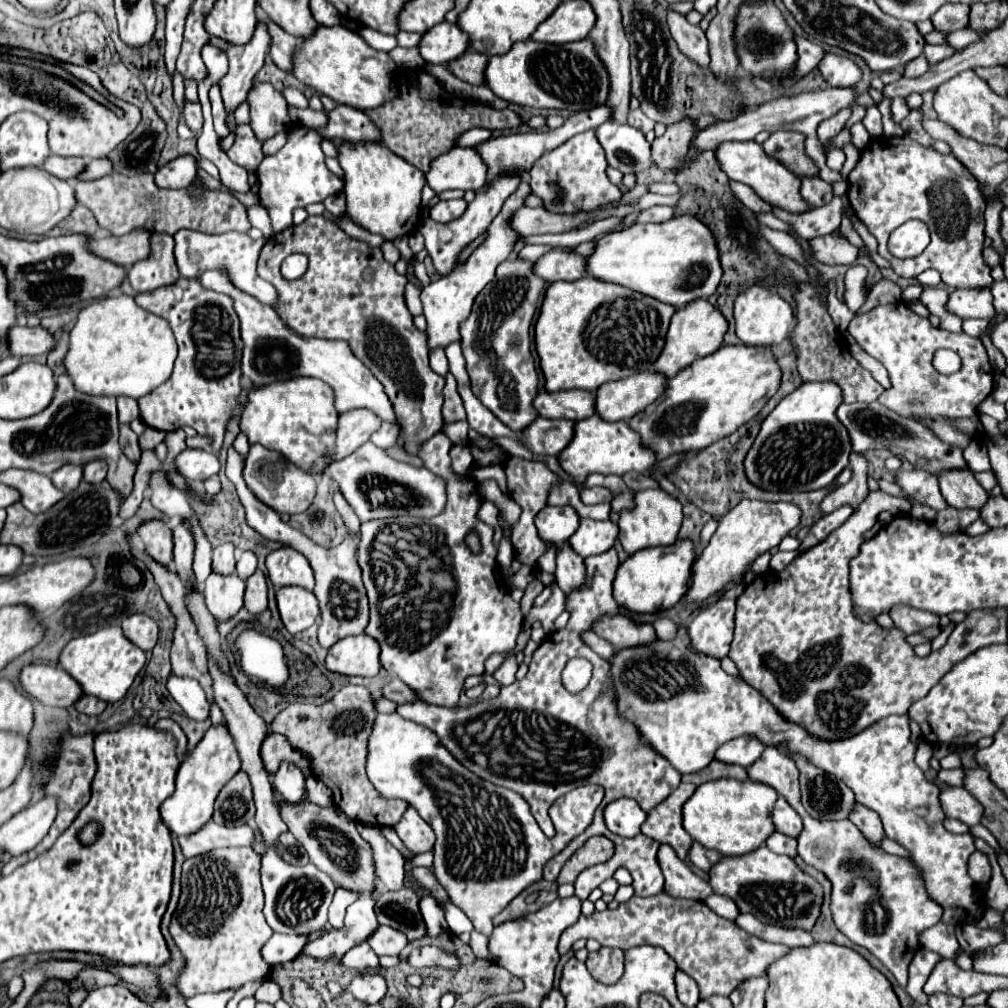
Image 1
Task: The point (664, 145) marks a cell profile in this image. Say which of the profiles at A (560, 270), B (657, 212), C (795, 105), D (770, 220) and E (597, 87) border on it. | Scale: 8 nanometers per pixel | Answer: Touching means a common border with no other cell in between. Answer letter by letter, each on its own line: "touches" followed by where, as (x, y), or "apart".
A: apart
B: apart
C: touches (686, 151)
D: apart
E: apart

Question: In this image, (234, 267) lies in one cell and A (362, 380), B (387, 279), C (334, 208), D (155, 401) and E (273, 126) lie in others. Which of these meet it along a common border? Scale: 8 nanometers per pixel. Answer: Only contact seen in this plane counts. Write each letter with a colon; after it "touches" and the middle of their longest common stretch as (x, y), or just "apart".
A: touches (235, 286)
B: touches (263, 278)
C: apart
D: touches (189, 278)
E: apart

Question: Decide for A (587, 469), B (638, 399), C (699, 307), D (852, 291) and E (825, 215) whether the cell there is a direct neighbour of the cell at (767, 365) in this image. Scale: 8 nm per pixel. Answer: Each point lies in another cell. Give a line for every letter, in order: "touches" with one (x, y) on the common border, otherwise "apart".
A: touches (641, 442)
B: touches (652, 403)
C: touches (694, 361)
D: apart
E: apart

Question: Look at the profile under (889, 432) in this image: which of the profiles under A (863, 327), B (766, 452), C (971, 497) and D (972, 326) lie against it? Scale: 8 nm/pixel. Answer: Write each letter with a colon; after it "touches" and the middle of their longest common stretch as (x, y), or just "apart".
A: touches (919, 422)
B: touches (844, 426)
C: touches (950, 467)
D: apart

